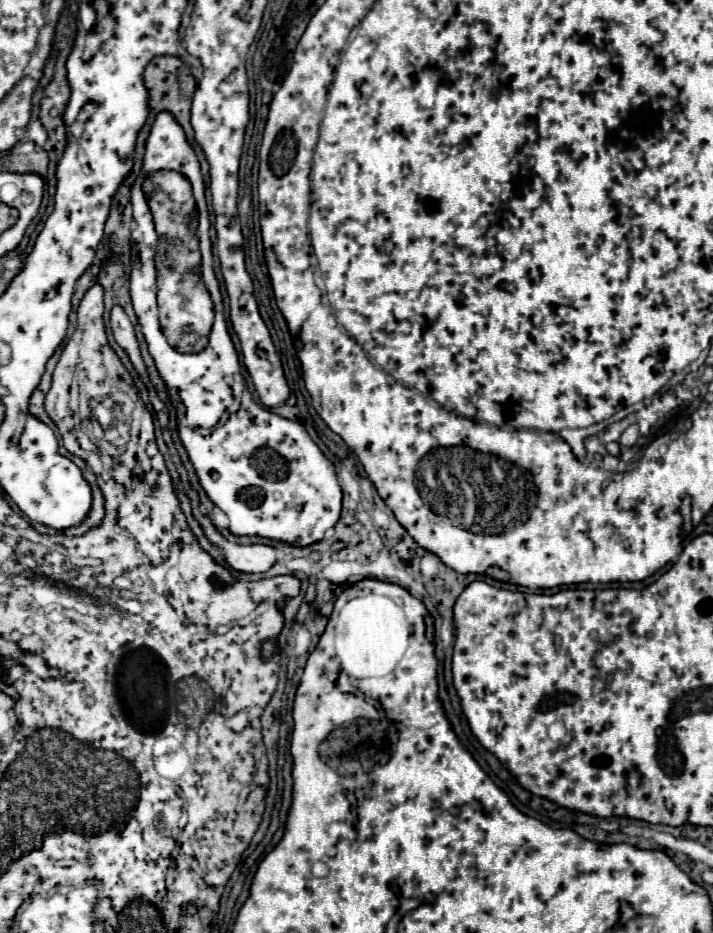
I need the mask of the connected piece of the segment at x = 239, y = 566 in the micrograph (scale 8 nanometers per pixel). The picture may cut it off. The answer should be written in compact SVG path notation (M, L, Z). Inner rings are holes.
M197 516L201 522L201 528L205 532L205 536L209 538L211 544L219 546L223 550L225 562L235 570L235 572L247 572L247 574L259 574L259 572L267 572L275 560L275 548L267 546L267 544L251 544L251 546L239 546L239 544L231 544L227 542L217 530L215 526L205 518L205 516Z

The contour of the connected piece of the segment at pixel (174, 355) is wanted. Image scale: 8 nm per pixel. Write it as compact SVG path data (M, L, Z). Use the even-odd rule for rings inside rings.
M167 112L157 114L157 118L151 126L149 138L145 142L143 166L141 166L141 172L135 180L135 184L131 186L131 204L133 204L133 220L137 226L131 232L131 278L129 278L131 286L129 286L129 294L131 294L135 314L139 318L139 324L143 328L143 336L147 340L149 354L153 356L155 368L167 386L169 400L177 410L175 414L177 414L179 438L181 438L181 442L187 450L187 456L195 468L201 488L205 490L209 500L229 516L229 532L235 536L261 536L261 538L285 542L291 546L311 546L315 542L321 542L325 538L325 532L337 524L339 512L341 512L341 486L335 476L335 466L323 456L319 446L311 440L311 436L307 434L307 430L301 424L297 424L293 420L283 420L281 416L275 416L271 410L257 404L245 386L245 378L241 376L239 358L235 358L237 350L235 350L229 330L227 330L219 282L213 272L213 252L211 252L211 238L209 238L211 222L209 222L209 212L207 212L207 202L205 202L205 182L203 182L201 166L199 166L199 160L197 160L191 144L187 142L185 130ZM155 170L175 170L175 172L185 174L189 178L197 203L197 237L199 237L202 258L201 279L207 292L211 294L215 311L209 344L197 354L182 354L177 350L171 350L171 346L167 346L167 340L163 338L159 323L155 267L158 236L153 228L153 216L147 210L147 200L143 198L143 192L141 192L141 184L143 184L145 176L149 176Z

